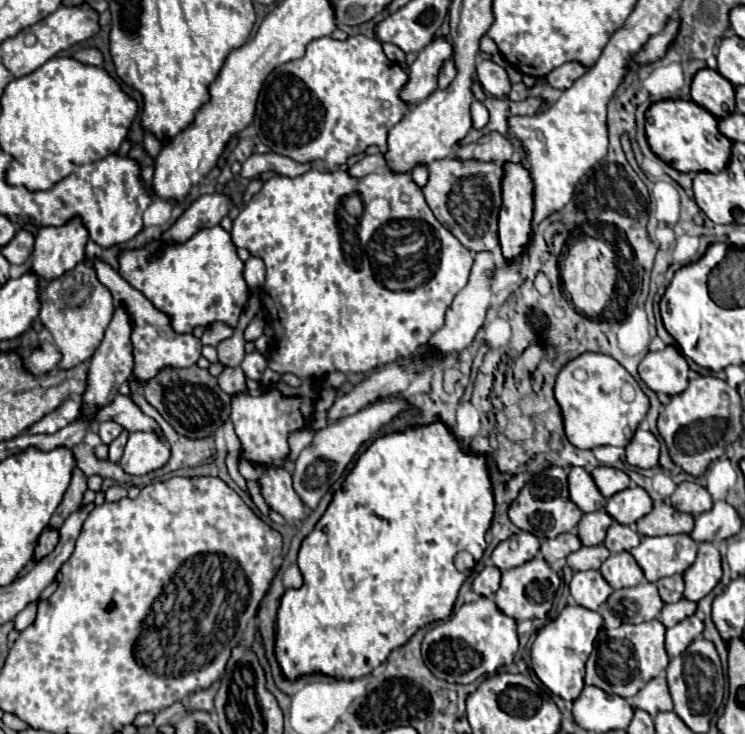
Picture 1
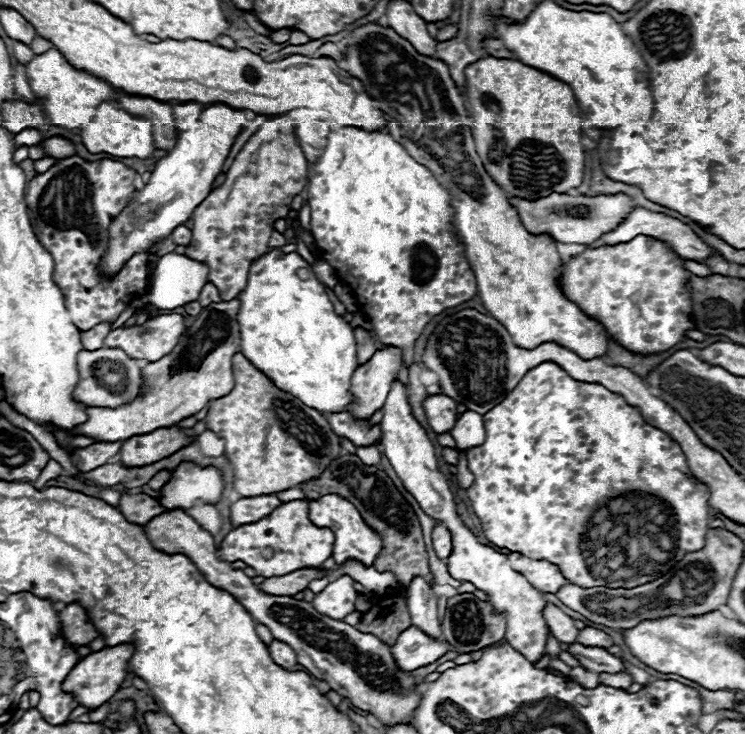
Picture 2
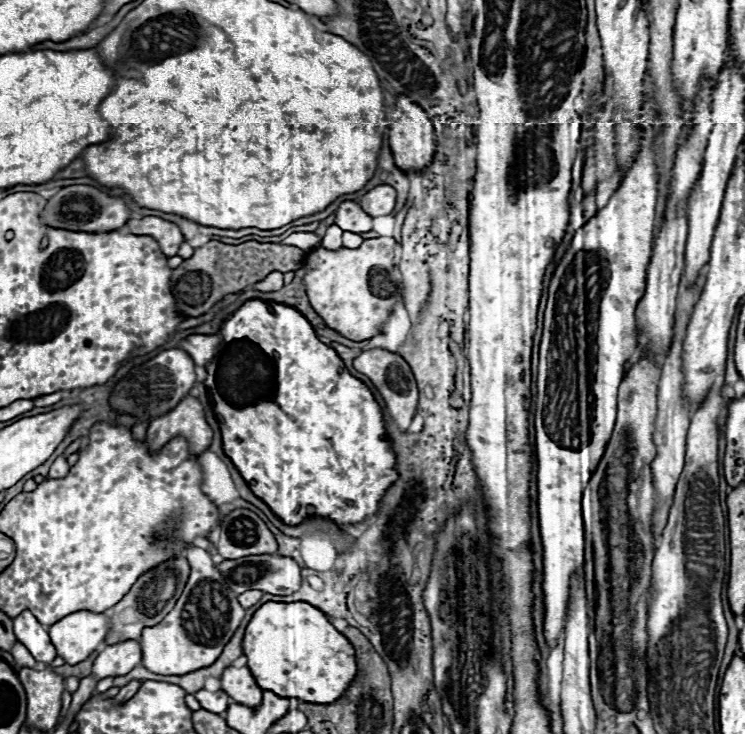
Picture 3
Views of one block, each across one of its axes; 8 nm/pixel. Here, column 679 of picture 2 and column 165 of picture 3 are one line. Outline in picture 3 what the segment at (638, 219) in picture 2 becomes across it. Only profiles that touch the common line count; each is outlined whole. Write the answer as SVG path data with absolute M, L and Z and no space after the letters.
M144 216L142 220L130 220L126 226L120 228L120 232L136 234L136 236L152 236L168 258L176 256L180 244L186 240L176 224L156 218L156 216Z

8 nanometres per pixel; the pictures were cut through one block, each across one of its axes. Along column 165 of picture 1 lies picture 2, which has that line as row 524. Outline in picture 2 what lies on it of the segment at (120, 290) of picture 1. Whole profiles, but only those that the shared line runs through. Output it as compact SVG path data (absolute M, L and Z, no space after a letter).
M326 494L318 500L310 500L308 504L308 518L314 526L326 526L330 528L336 536L334 540L334 550L332 550L332 558L350 558L350 560L358 560L364 566L372 566L382 550L382 538L378 532L374 532L360 516L360 512L346 500L340 498L336 494Z

